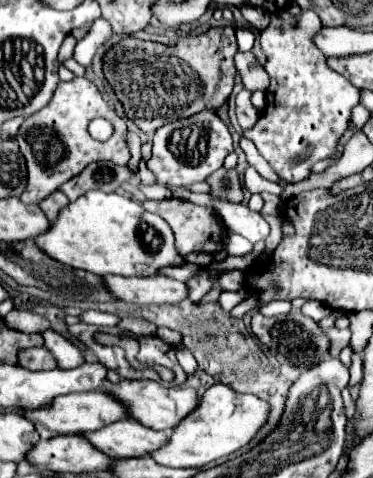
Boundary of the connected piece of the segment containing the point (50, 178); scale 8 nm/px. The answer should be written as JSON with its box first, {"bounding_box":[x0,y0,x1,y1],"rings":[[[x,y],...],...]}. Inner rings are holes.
{"bounding_box":[16,78,130,204],"rings":[[[72,78],[70,82],[60,82],[50,104],[40,112],[32,114],[30,118],[26,118],[16,134],[20,152],[24,154],[28,166],[28,186],[20,196],[22,202],[38,204],[62,182],[80,174],[82,168],[86,168],[90,162],[112,160],[120,166],[126,166],[126,162],[130,160],[130,152],[124,142],[124,132],[126,122],[116,114],[116,110],[112,110],[106,104],[106,100],[102,98],[100,90],[92,80]],[[98,116],[110,120],[116,130],[114,136],[106,142],[98,142],[88,134],[88,122],[92,122]]]}

